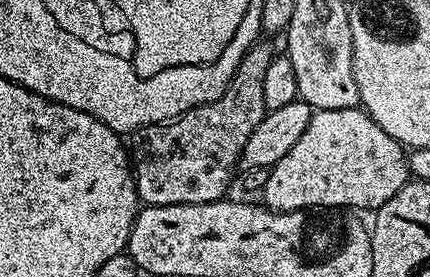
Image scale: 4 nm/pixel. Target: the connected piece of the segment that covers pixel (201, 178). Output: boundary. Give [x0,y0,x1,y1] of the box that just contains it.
[131,42,275,205]

